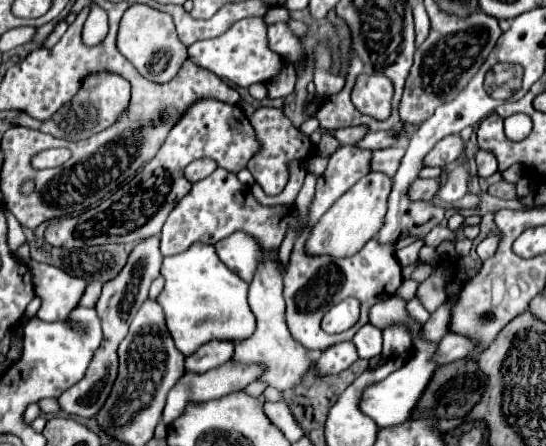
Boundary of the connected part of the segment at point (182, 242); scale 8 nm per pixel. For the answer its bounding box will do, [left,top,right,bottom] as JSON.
[161,169,299,255]

